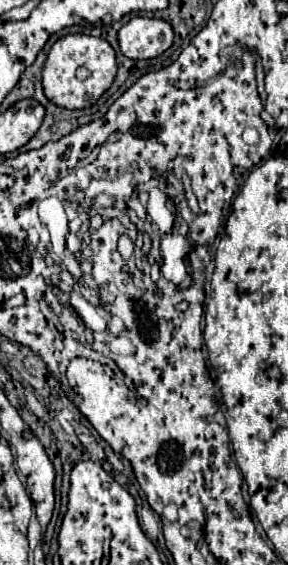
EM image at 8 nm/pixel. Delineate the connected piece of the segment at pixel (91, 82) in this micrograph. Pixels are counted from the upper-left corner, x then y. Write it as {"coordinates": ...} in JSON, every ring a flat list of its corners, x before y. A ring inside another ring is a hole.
{"coordinates":[[69,34,59,38,47,54,47,60,43,66,43,90,45,90,45,96,61,108,69,108,69,110,91,108,101,98,101,94,113,84,115,74,117,74,115,50,103,38],[79,66,85,66,91,72,87,80,75,78,75,70]]}

